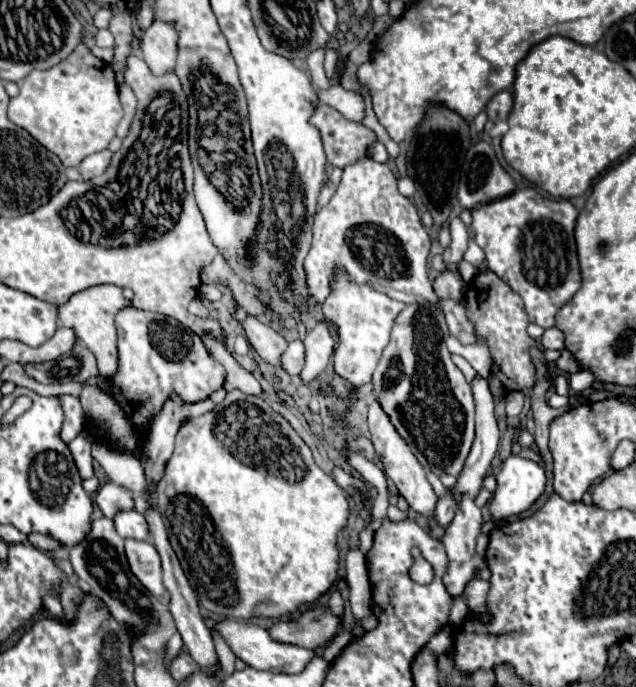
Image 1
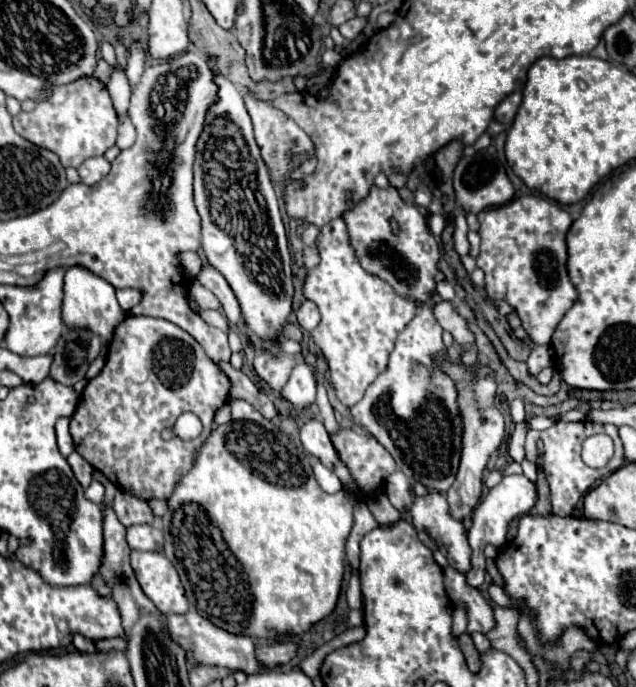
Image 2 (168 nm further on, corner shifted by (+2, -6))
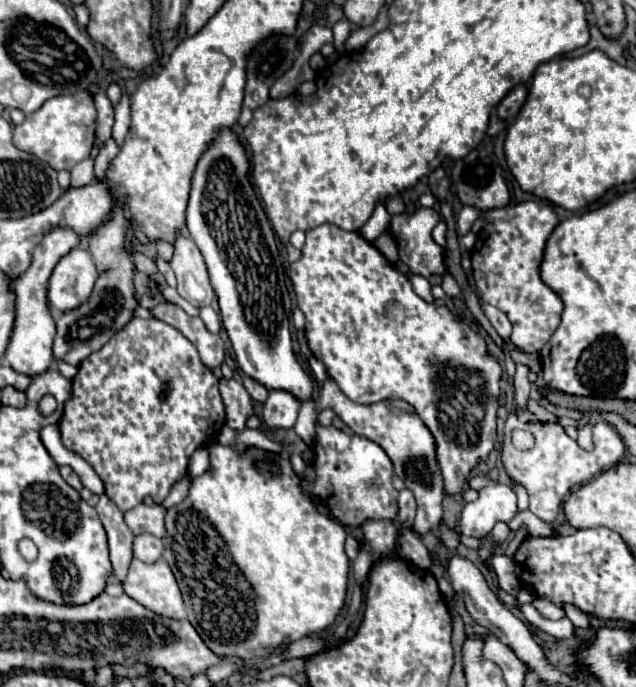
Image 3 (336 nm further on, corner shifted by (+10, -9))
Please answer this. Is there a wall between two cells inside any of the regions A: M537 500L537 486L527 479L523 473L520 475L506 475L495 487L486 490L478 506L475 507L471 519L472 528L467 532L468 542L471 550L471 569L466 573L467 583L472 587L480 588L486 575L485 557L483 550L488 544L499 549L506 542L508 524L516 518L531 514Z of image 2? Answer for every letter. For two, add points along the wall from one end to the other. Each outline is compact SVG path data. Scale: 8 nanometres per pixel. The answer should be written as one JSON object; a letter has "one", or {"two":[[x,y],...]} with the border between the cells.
{"A":"one"}

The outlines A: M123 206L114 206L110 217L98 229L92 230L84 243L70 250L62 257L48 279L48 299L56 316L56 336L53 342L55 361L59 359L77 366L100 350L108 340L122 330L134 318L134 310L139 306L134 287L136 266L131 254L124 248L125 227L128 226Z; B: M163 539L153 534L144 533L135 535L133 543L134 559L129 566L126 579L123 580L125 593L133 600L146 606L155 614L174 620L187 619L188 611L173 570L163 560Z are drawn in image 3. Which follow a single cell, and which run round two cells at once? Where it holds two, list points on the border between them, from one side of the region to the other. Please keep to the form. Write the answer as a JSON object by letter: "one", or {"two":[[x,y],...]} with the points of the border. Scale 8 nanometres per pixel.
{"A":{"two":[[84,243],[93,259],[97,278],[89,296],[80,305],[56,314]]},"B":{"two":[[134,557],[146,563],[162,559]]}}

